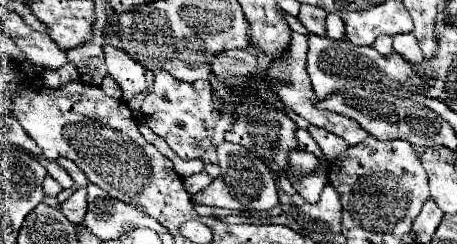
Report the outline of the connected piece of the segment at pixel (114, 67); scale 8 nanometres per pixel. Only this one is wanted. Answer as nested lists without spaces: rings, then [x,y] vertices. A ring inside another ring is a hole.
[[[105,45],[105,61],[107,61],[107,77],[101,83],[101,89],[111,95],[111,97],[119,97],[121,99],[121,89],[123,89],[123,99],[129,101],[135,93],[143,91],[147,87],[145,81],[145,67],[141,63],[137,63],[129,53],[115,49],[111,45]],[[113,81],[117,81],[117,85],[121,89],[113,87]]]

